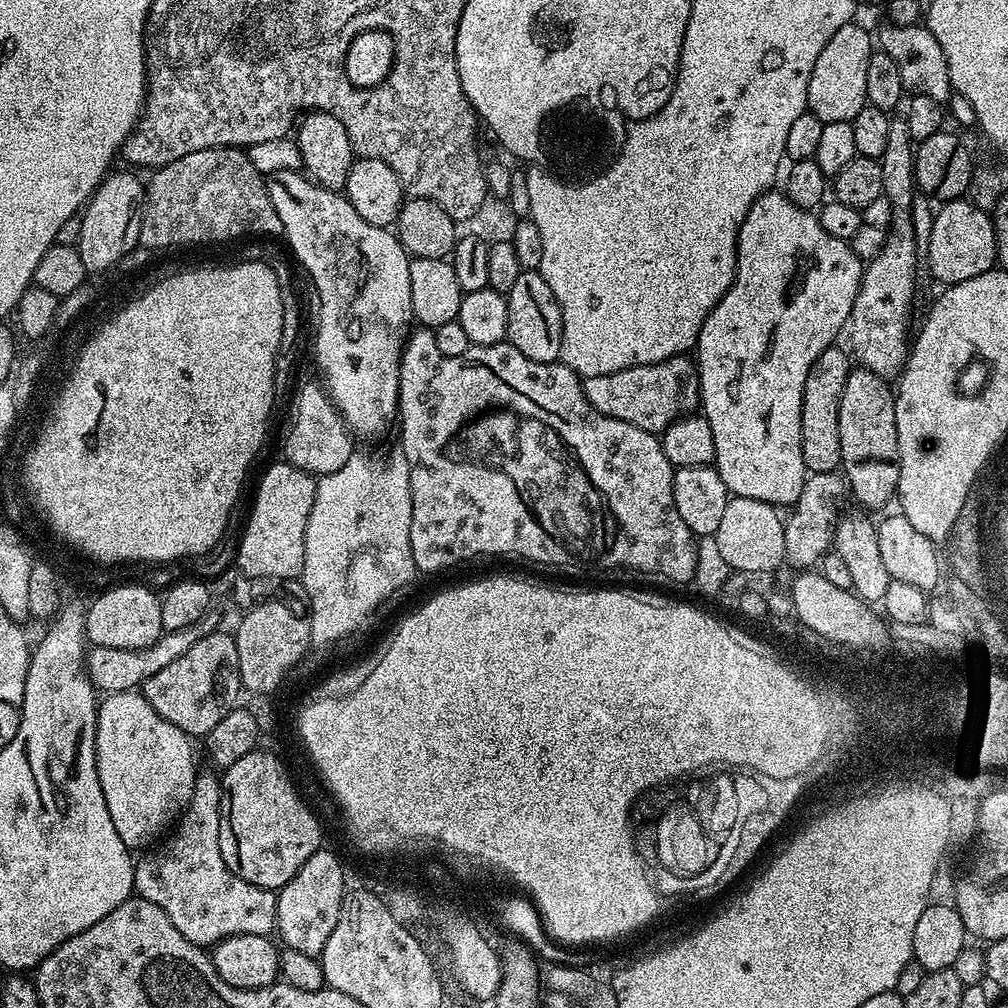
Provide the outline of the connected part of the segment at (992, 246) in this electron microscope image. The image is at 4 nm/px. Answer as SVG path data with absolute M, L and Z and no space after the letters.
M969 199L945 201L933 215L930 250L926 257L933 276L947 286L991 271L997 263L997 238L991 215Z

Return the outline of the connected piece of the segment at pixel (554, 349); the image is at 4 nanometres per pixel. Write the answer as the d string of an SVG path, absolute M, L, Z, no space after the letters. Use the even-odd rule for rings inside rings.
M522 270L506 295L508 297L507 343L534 362L557 363L562 350L562 310L558 306L558 298L554 298L554 290L546 286L546 278L542 278L539 271Z

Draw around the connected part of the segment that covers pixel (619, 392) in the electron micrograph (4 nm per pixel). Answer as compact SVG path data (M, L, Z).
M688 354L672 356L657 364L628 366L626 370L618 370L617 372L588 374L583 377L582 383L586 398L590 402L590 406L594 406L594 410L598 410L610 418L630 422L634 426L653 434L663 433L665 428L670 427L680 417L693 415L701 407L700 372L696 368L695 359Z

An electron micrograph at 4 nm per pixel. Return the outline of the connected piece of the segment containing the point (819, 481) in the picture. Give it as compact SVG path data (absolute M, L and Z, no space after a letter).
M815 472L811 473L803 484L802 494L796 500L793 508L789 511L790 516L786 516L784 523L784 548L785 548L785 563L788 566L796 568L795 570L806 570L814 565L817 565L820 560L827 555L834 542L835 523L838 519L836 508L838 500L846 494L845 479L836 472Z

